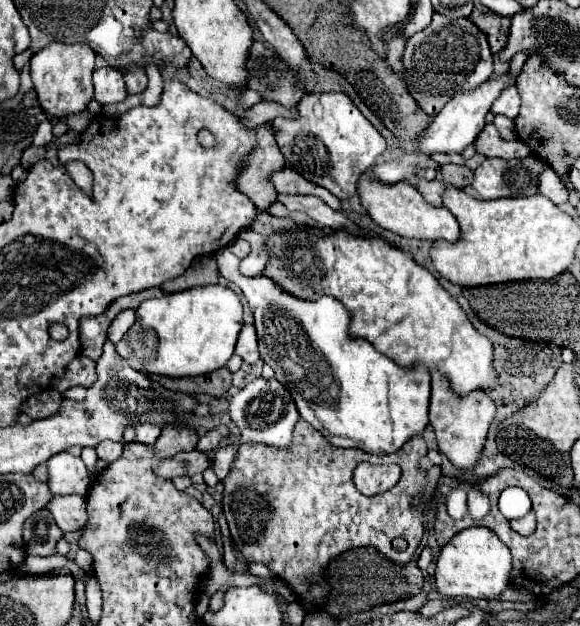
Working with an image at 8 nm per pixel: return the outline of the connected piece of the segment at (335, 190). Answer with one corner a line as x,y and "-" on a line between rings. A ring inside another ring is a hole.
313,92
311,96
303,96
295,120
275,118
271,124
287,164
303,178
327,188
341,200
347,200
357,192
359,172
371,168
385,152
385,138
343,92

